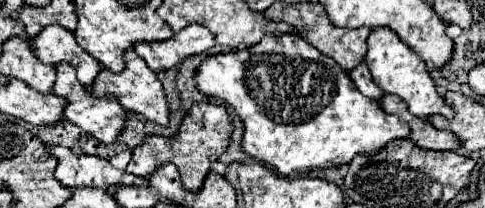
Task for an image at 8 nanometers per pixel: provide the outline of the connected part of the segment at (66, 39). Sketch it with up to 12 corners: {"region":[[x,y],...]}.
{"region":[[51,24],[27,38],[43,64],[83,66],[79,80],[91,86],[101,70],[75,42],[73,32]]}

